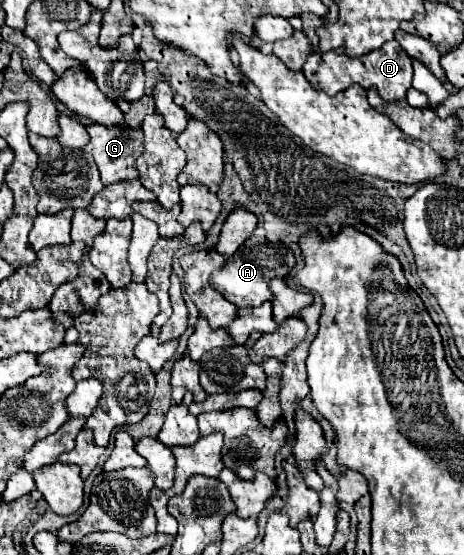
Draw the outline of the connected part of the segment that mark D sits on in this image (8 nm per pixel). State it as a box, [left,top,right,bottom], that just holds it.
[303,39,413,101]

